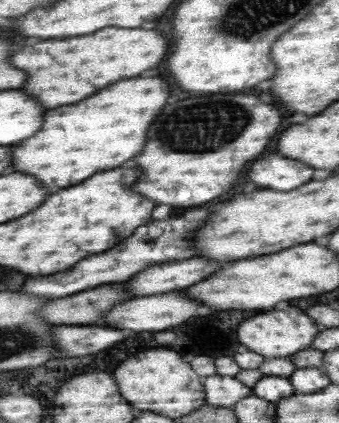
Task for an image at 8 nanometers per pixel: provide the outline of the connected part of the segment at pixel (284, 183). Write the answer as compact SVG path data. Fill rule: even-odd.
M267 154L267 158L253 162L251 170L247 170L247 178L253 184L283 192L299 188L301 184L309 182L311 176L313 176L311 166L283 158L279 154Z

